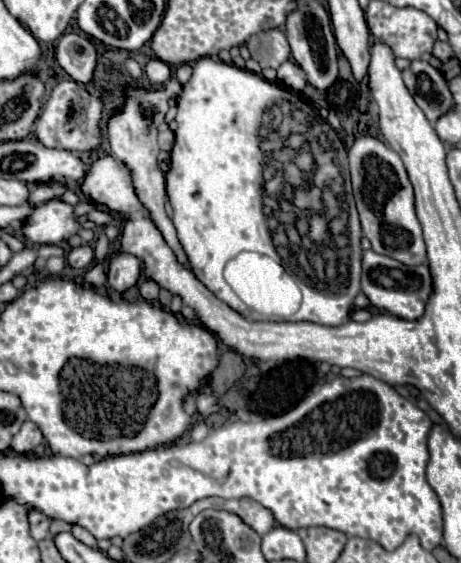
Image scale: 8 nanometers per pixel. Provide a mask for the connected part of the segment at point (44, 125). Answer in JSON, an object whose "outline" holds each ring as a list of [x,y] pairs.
{"outline":[[[62,80],[54,86],[42,114],[36,120],[36,138],[46,148],[58,148],[68,152],[90,152],[100,146],[100,120],[102,120],[102,102],[90,94],[82,84],[74,80]]]}

